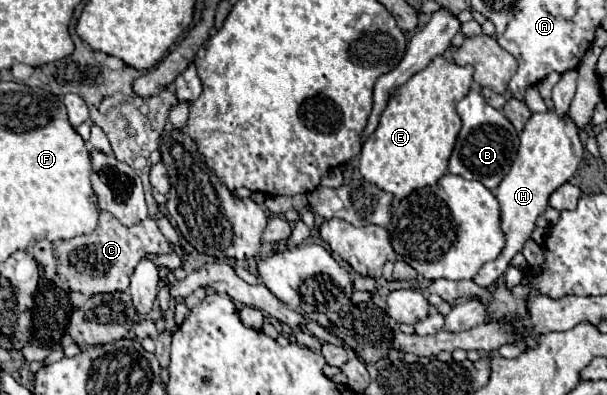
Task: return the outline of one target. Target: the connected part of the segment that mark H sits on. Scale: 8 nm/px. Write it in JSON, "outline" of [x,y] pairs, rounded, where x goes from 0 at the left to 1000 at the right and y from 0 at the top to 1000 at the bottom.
{"outline":[[[914,284],[878,289],[865,314],[865,329],[858,334],[855,354],[858,365],[845,420],[839,425],[825,466],[812,481],[825,527],[825,582],[832,592],[832,628],[812,663],[802,663],[779,704],[779,714],[796,729],[815,719],[832,694],[845,648],[862,633],[865,613],[881,582],[885,552],[904,522],[908,486],[914,486],[947,441],[951,415],[957,410],[960,395],[960,365],[954,354],[951,319],[941,304],[921,304]]]}

